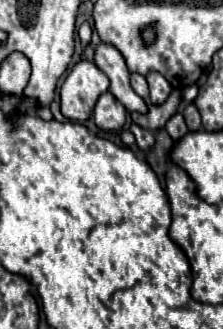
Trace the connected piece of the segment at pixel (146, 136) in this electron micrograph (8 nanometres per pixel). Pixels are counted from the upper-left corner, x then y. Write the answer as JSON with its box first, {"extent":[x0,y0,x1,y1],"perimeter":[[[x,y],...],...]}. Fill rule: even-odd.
{"extent":[130,124,154,150],"perimeter":[[[130,124],[130,132],[136,136],[136,144],[138,144],[142,150],[148,150],[148,148],[154,144],[154,132],[152,132],[152,130],[140,128],[138,124]]]}

